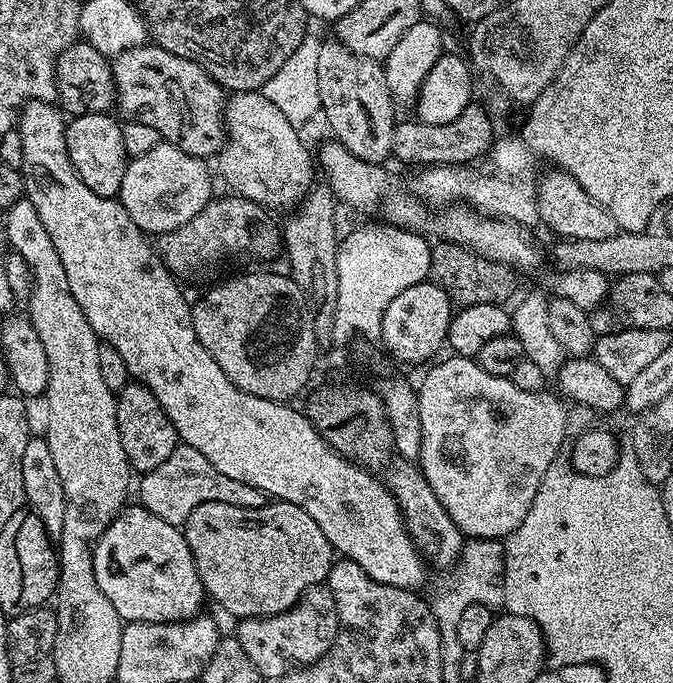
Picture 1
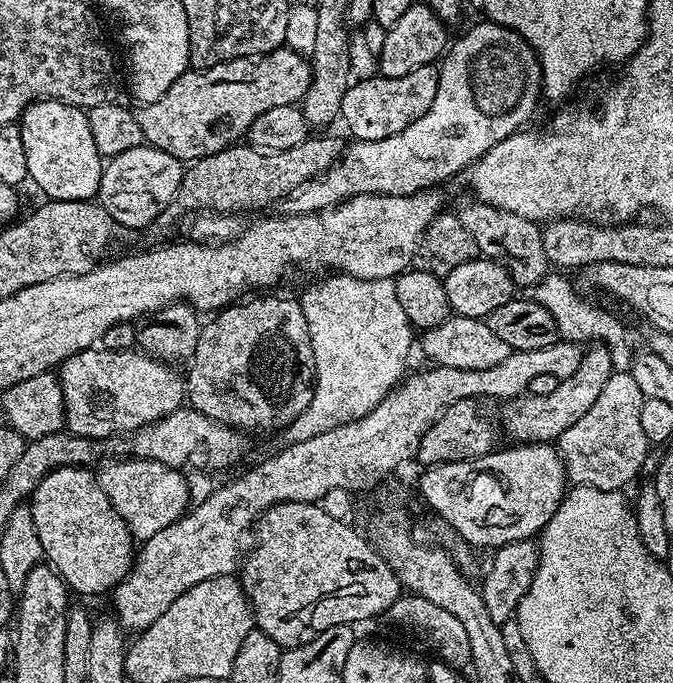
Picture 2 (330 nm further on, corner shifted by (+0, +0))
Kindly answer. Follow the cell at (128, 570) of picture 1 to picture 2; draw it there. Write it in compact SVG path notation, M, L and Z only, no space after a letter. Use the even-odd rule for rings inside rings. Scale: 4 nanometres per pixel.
M59 468L35 481L30 492L32 517L38 530L38 542L42 542L44 560L56 569L69 589L80 596L96 596L99 592L111 593L116 585L127 578L134 563L132 532L106 498L100 488L99 479L90 473L88 468Z

